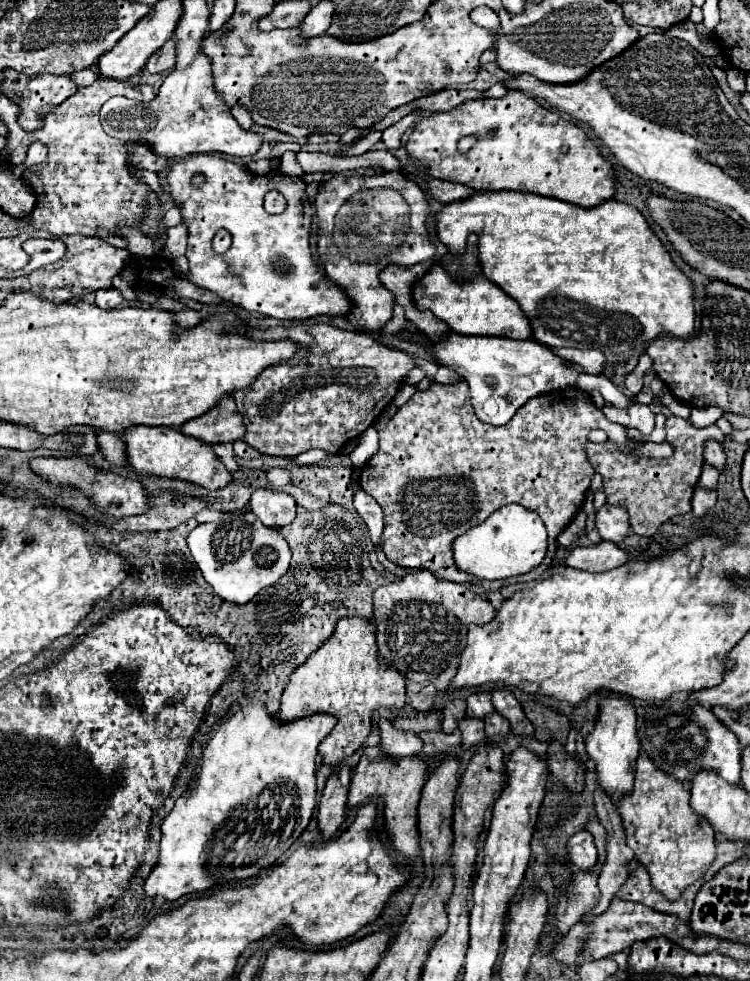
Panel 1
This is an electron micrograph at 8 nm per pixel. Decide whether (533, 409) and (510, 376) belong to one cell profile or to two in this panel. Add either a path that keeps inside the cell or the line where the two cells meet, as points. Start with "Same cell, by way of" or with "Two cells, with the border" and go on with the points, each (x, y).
Two cells, with the border (497, 426), (509, 424), (510, 420), (513, 420), (518, 410), (528, 400), (548, 392), (567, 388)

